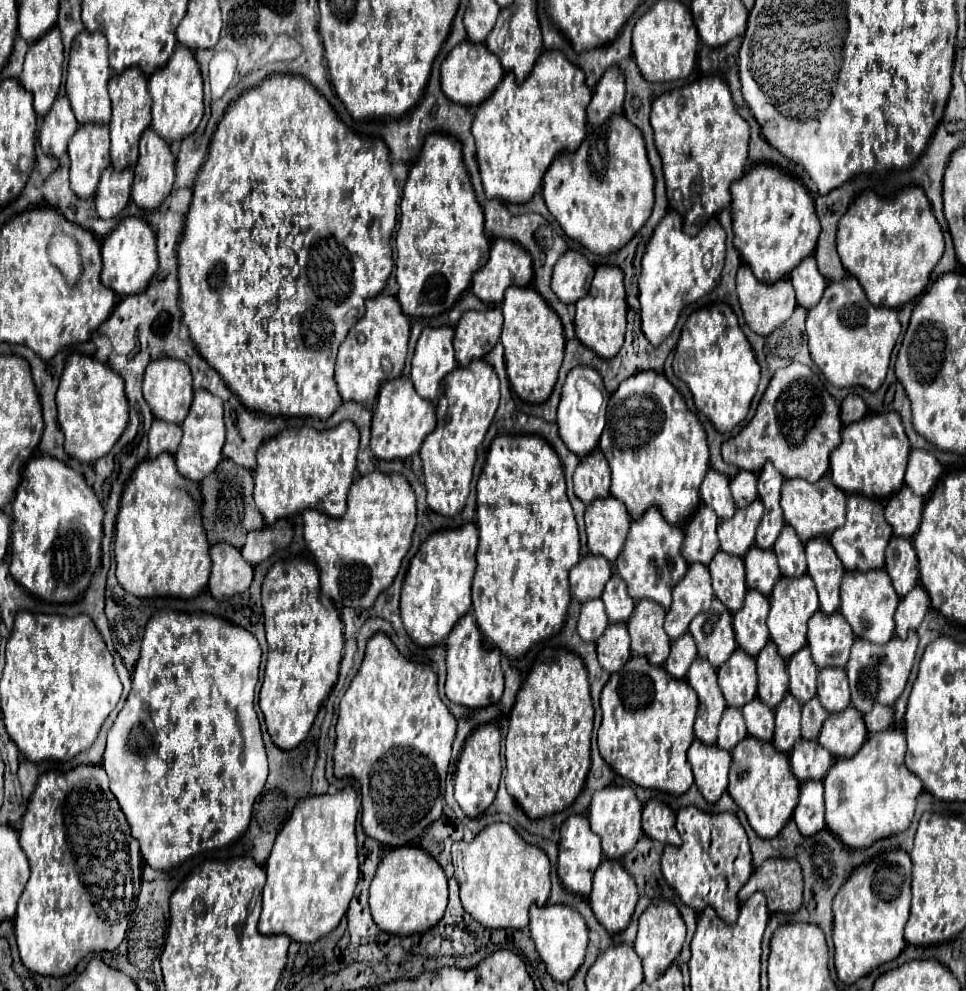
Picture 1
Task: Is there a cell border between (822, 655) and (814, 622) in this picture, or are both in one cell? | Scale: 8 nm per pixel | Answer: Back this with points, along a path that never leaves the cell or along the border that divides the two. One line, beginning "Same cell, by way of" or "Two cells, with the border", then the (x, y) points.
Same cell, by way of (813, 639)

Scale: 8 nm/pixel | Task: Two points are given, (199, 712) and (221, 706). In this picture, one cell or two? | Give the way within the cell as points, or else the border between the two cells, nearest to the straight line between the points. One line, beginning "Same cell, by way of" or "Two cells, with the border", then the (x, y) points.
Same cell, by way of (210, 712)

